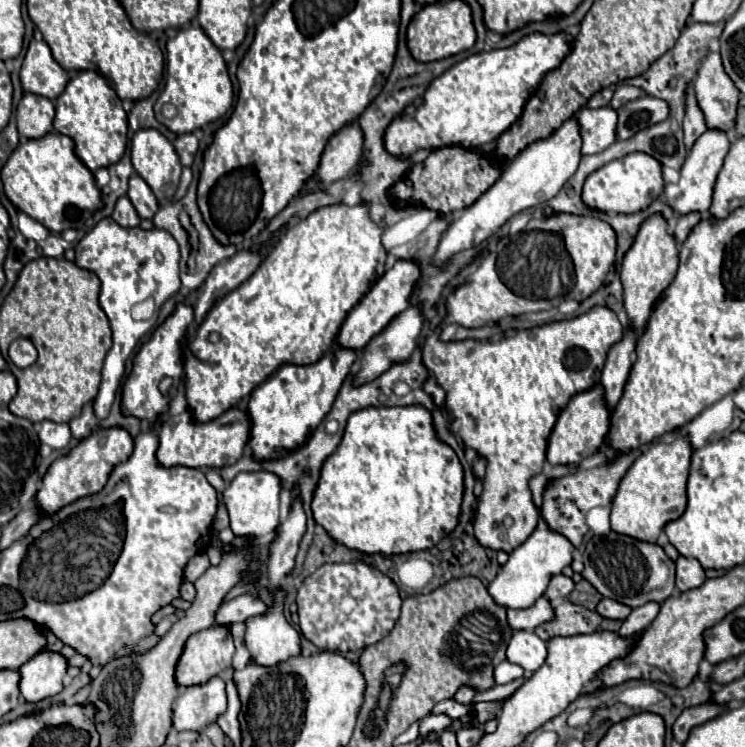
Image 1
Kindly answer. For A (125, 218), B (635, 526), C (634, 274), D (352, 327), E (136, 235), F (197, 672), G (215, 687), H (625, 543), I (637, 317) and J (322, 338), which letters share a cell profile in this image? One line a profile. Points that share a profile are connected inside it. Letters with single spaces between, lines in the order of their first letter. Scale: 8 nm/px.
A
B
C I
D
E
F
G
H
J

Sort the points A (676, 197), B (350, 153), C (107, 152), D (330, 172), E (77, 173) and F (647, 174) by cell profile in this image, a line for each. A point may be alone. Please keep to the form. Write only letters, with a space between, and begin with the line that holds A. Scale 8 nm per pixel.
A
B D
C
E
F

